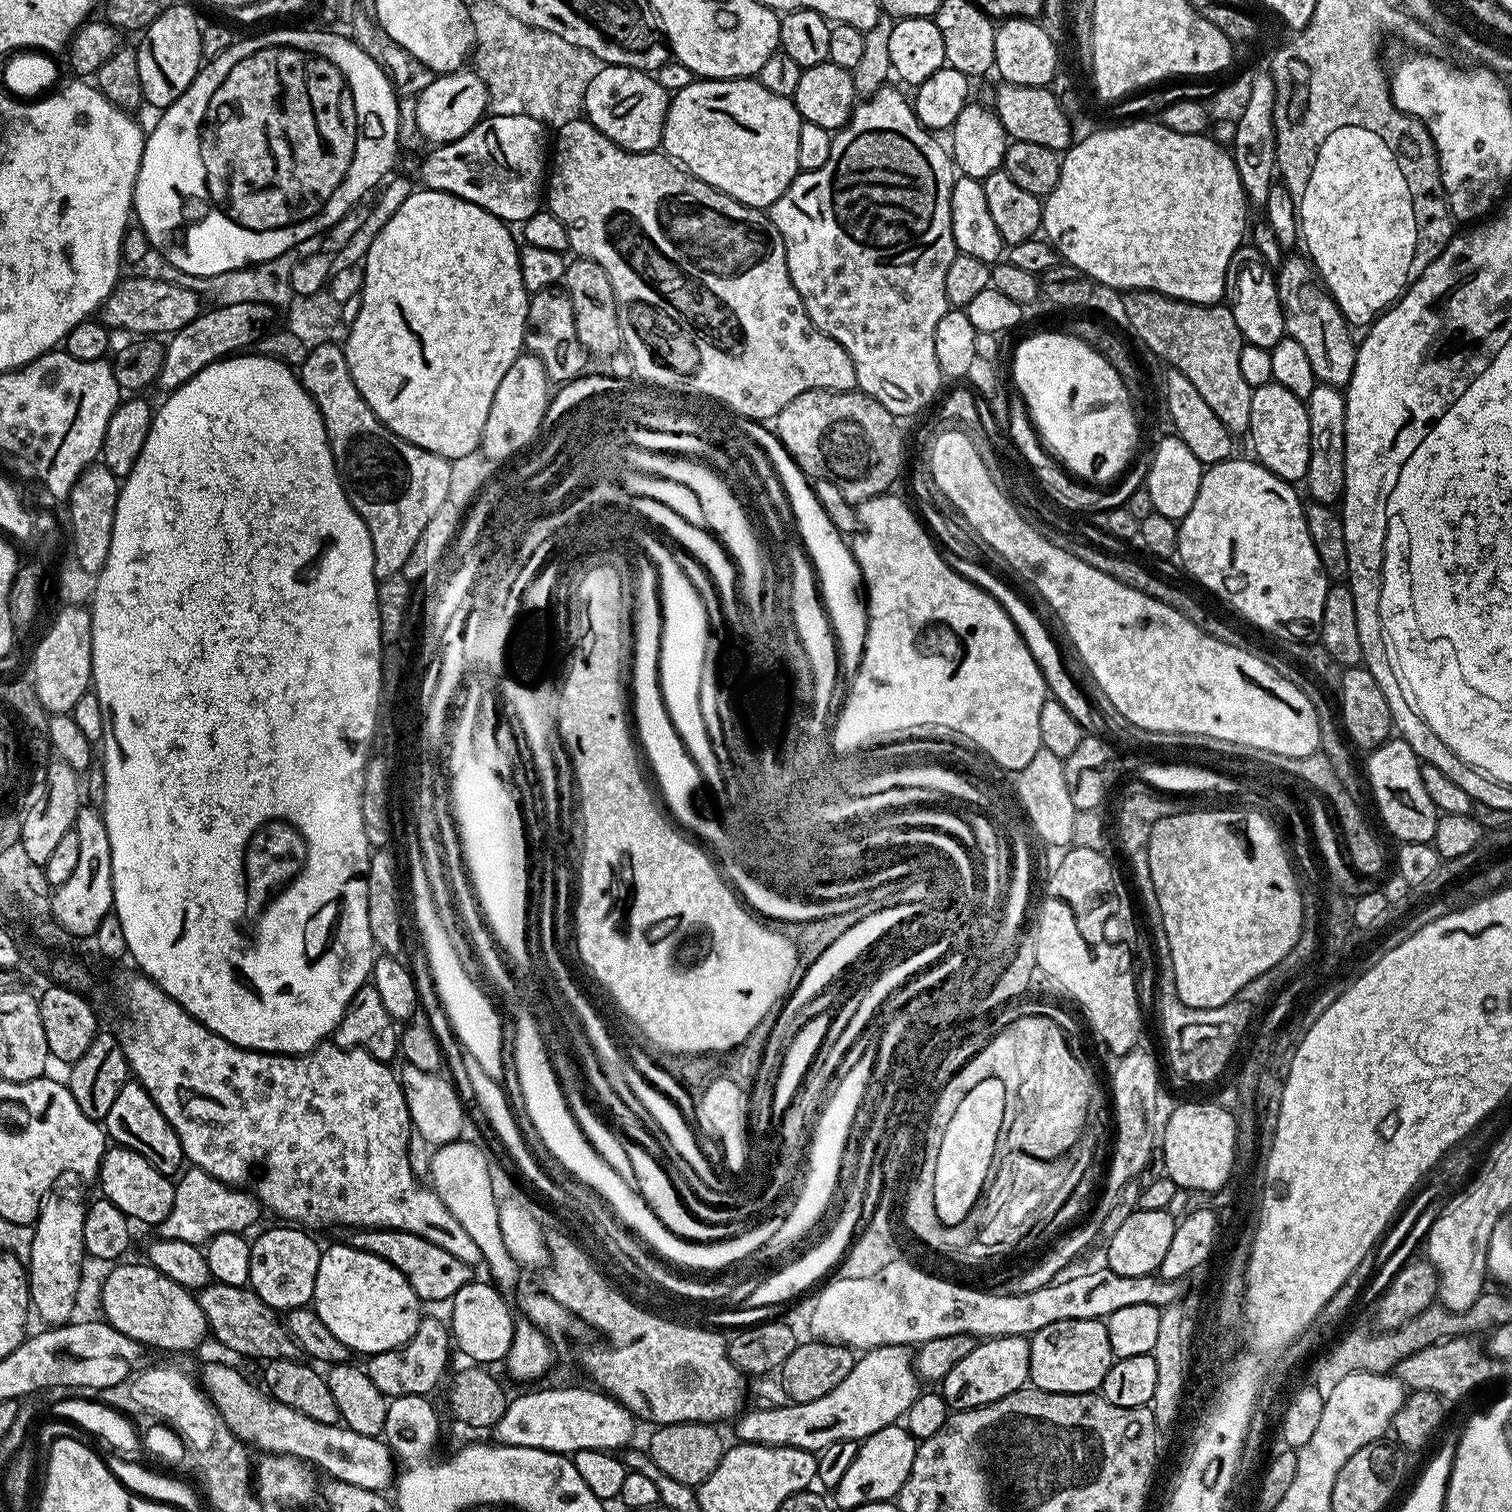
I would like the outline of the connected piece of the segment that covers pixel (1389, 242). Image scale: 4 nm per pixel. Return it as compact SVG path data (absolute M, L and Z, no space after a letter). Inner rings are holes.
M1344 128L1344 132L1336 132L1336 136L1328 140L1328 144L1322 144L1316 155L1316 172L1312 173L1310 182L1306 185L1306 194L1303 195L1302 202L1298 205L1298 219L1302 244L1308 247L1307 259L1320 283L1331 294L1332 301L1340 307L1342 314L1348 319L1349 325L1371 325L1377 316L1404 295L1410 283L1410 277L1413 275L1415 262L1413 240L1416 240L1416 231L1412 229L1412 208L1408 206L1408 188L1404 188L1404 180L1400 180L1400 172L1396 172L1396 164L1392 164L1392 156L1384 152L1384 144L1380 144L1380 140L1372 136L1372 132L1360 132L1360 128Z

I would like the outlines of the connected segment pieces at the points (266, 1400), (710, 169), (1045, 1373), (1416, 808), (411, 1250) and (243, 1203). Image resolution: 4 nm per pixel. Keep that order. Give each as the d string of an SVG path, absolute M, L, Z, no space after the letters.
M228 1364L206 1365L201 1370L200 1376L198 1375L198 1380L215 1409L217 1417L236 1435L237 1439L248 1445L249 1449L256 1450L256 1448L260 1448L261 1453L294 1456L307 1462L313 1469L319 1470L321 1468L325 1472L325 1477L341 1480L353 1486L360 1486L365 1490L384 1494L393 1487L398 1464L394 1459L392 1449L384 1443L380 1436L355 1433L354 1430L345 1427L343 1423L314 1422L314 1418L306 1418L306 1414L298 1414L298 1410L273 1400L263 1387L257 1386L255 1388L238 1369L231 1368Z
M696 78L686 90L671 93L664 123L662 148L671 159L691 176L717 188L751 208L767 210L794 182L800 173L798 166L798 130L802 121L800 111L789 98L771 93L756 78L710 80Z
M1063 1320L1042 1326L1030 1337L1031 1387L1047 1392L1079 1392L1092 1394L1103 1389L1106 1374L1112 1368L1114 1357L1110 1334L1104 1320Z
M1389 738L1384 743L1367 753L1368 776L1366 772L1366 784L1372 787L1372 796L1376 799L1376 808L1384 819L1384 824L1397 836L1397 841L1406 843L1429 843L1434 838L1434 830L1438 813L1434 802L1430 802L1430 794L1426 794L1426 786L1422 786L1422 774L1420 773L1420 760L1399 738Z
M357 1228L349 1231L347 1236L346 1243L349 1248L362 1250L366 1254L374 1254L378 1258L390 1262L390 1266L394 1266L394 1270L398 1270L404 1275L406 1282L410 1282L414 1294L421 1302L428 1302L428 1300L451 1301L452 1295L465 1282L473 1279L473 1269L469 1265L462 1263L461 1260L456 1260L454 1254L442 1250L442 1246L434 1246L434 1242L426 1242L426 1238L422 1238L418 1234L410 1234L409 1232L394 1230L393 1228Z
M189 1167L175 1181L175 1185L174 1206L158 1225L161 1240L177 1240L204 1246L218 1234L247 1233L247 1228L254 1227L260 1220L262 1205L257 1196L253 1196L251 1191L223 1184L218 1178L206 1174L206 1170Z

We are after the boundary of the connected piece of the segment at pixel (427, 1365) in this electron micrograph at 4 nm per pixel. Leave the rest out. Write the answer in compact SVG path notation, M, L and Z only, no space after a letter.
M425 1315L420 1321L418 1330L401 1348L391 1348L385 1352L374 1352L367 1357L366 1371L371 1382L387 1398L398 1396L427 1397L428 1392L436 1388L436 1383L444 1376L448 1368L448 1351L453 1351L454 1344L450 1339L450 1328L436 1316Z

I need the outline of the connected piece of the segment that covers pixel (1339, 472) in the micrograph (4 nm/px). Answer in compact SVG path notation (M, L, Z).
M1317 383L1316 388L1310 394L1310 398L1306 402L1308 406L1308 417L1310 418L1310 466L1306 470L1302 484L1303 487L1308 487L1308 492L1313 501L1317 504L1331 504L1335 505L1337 501L1344 495L1344 479L1346 478L1346 396L1343 391L1329 384Z

